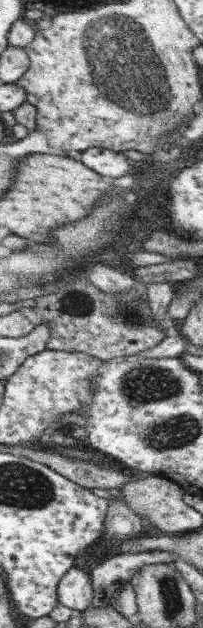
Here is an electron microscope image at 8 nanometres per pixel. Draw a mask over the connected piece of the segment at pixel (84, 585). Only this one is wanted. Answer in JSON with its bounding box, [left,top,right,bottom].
[58,567,92,611]

